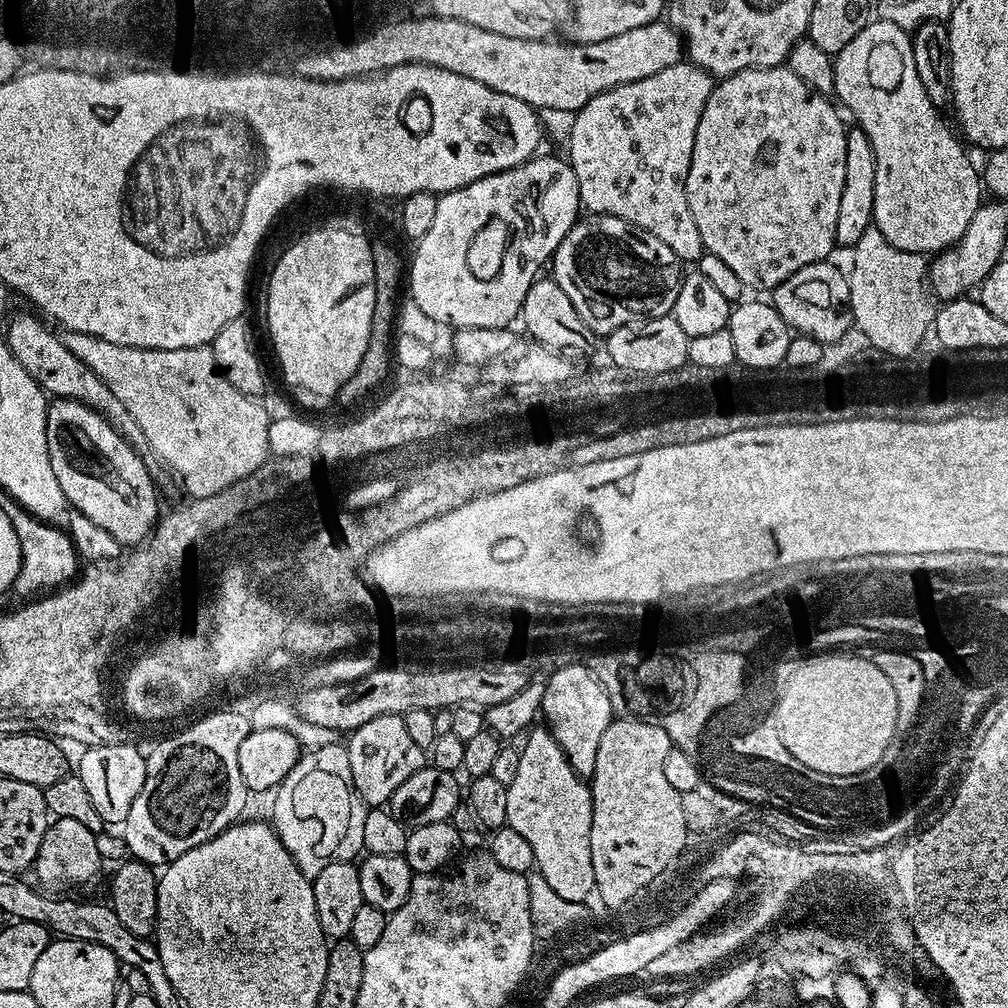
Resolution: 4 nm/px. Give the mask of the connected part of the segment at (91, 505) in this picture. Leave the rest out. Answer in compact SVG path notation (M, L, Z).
M53 399L46 418L46 446L54 478L75 511L98 522L122 546L145 543L157 525L156 488L143 456L90 406L77 400Z

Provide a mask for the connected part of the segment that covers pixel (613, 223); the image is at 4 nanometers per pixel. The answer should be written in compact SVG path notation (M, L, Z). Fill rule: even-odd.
M588 214L577 219L575 226L566 234L566 238L562 238L558 250L552 256L551 268L551 279L562 286L566 298L570 298L570 306L578 310L578 318L582 318L590 331L600 338L606 338L618 330L618 326L626 326L626 322L669 315L674 302L678 302L682 262L674 250L662 242L662 238L654 238L654 234L622 218Z

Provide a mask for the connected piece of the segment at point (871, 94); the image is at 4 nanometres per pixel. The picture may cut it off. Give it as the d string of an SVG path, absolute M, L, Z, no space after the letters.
M879 18L869 19L864 28L860 29L846 46L841 48L833 59L832 65L834 66L834 86L832 92L835 99L848 107L847 115L853 116L855 127L860 128L869 139L870 146L874 152L874 214L872 215L872 223L875 228L881 232L886 238L886 242L890 242L894 246L898 246L898 250L906 250L907 252L919 252L921 254L939 254L946 248L953 247L959 240L966 234L966 228L970 226L970 218L974 218L974 214L980 208L982 203L982 176L976 168L972 165L970 157L964 153L965 145L958 139L957 133L951 132L948 129L948 124L944 120L940 120L941 113L930 102L930 94L926 94L926 89L923 88L922 82L918 78L918 70L914 70L914 62L911 55L904 54L900 61L888 60L884 64L884 32L890 34L897 31L894 22L886 22Z

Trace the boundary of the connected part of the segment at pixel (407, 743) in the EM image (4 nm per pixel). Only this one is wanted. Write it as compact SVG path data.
M403 715L378 716L370 719L347 737L346 747L350 758L350 774L360 799L368 806L384 806L394 790L410 778L419 768L425 767L425 749L410 739Z

